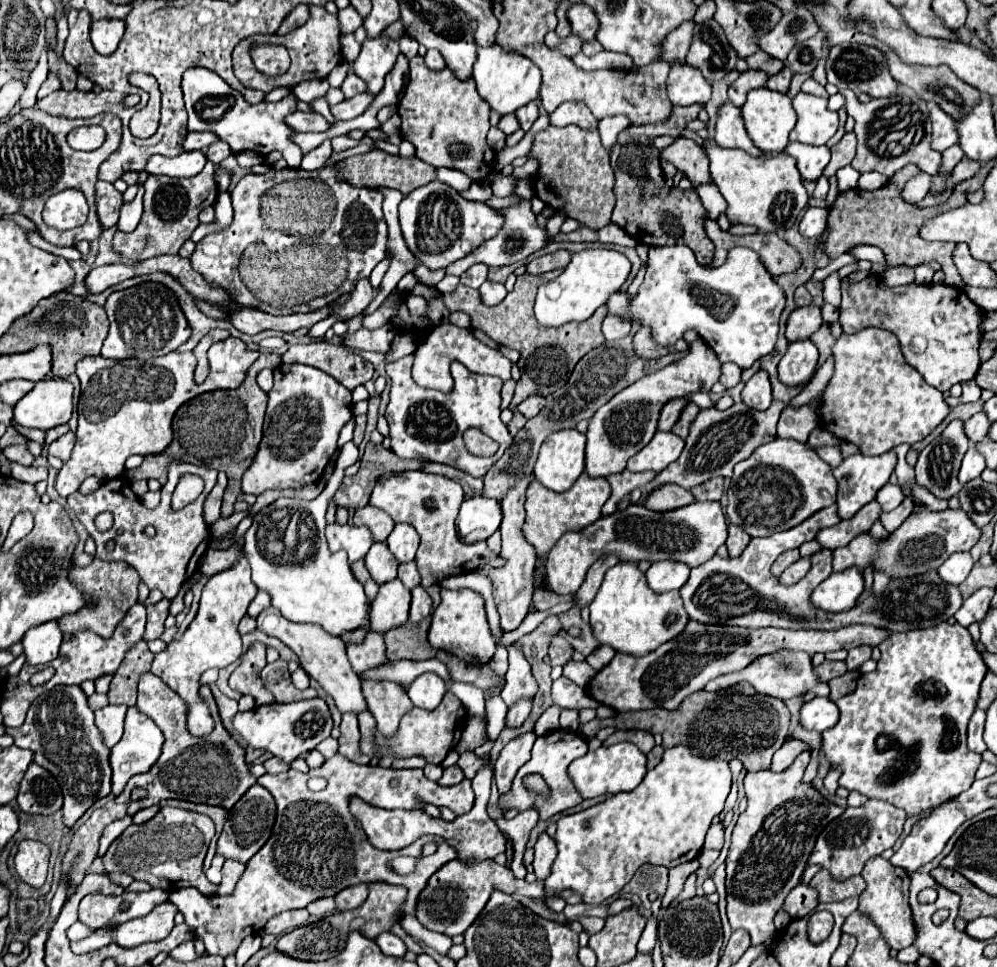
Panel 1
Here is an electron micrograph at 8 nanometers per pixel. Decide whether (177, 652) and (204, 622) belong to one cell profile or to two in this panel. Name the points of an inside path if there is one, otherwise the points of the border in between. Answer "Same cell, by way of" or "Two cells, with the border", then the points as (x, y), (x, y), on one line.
Same cell, by way of (190, 638)

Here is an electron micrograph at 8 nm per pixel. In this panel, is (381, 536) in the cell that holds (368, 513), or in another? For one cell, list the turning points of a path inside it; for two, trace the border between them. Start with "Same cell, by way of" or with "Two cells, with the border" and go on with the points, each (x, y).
Same cell, by way of (382, 522)

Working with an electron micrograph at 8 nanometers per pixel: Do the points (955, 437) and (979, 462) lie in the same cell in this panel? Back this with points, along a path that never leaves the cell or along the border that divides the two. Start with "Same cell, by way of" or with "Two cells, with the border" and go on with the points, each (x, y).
Two cells, with the border (962, 486), (959, 483), (958, 474), (962, 465), (963, 457), (965, 456), (965, 453), (967, 453), (967, 451), (969, 450), (970, 444)

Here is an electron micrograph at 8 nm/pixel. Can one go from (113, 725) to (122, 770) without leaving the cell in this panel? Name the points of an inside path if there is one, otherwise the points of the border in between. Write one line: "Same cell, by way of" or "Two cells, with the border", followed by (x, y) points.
Two cells, with the border (110, 750), (121, 740), (121, 737), (123, 736), (124, 720), (126, 717), (128, 707)

